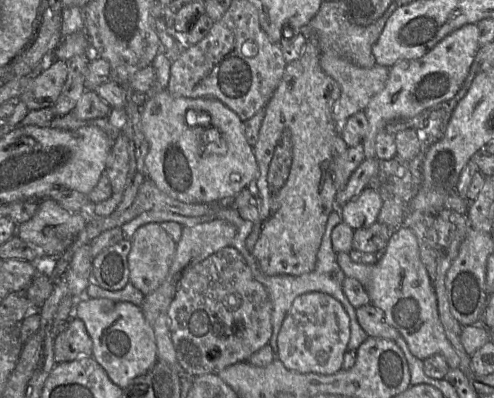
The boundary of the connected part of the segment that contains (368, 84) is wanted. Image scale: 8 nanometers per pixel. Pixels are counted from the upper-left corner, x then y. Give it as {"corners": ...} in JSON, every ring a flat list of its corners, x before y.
{"corners":[[334,50,321,53,319,62,322,70,332,77,341,89,340,97,332,108,332,116,337,125,344,123,356,112,363,111,370,99,383,89,389,76,390,67,376,64,372,68,363,68,338,55]]}

